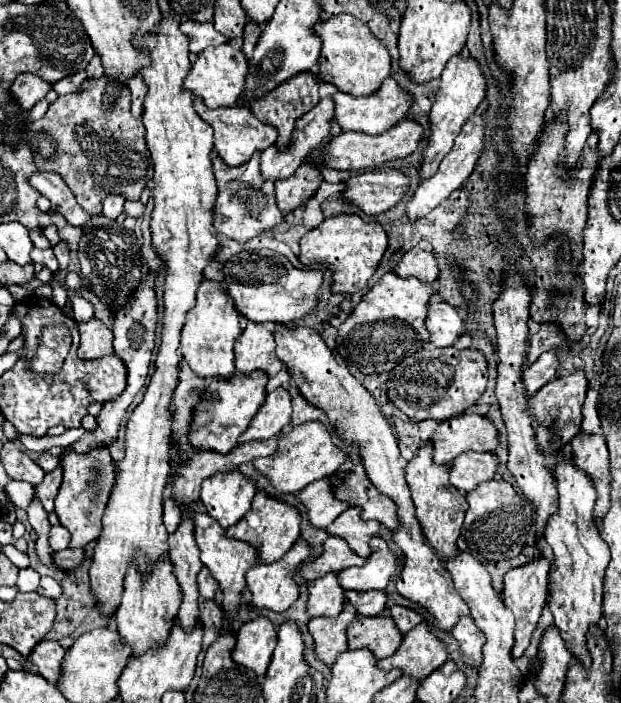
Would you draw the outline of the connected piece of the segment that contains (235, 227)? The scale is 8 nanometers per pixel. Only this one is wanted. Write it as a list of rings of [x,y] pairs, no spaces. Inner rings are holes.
[[[260,150],[242,166],[228,166],[222,158],[214,158],[214,176],[218,182],[218,200],[214,206],[214,228],[218,234],[224,234],[240,244],[252,240],[254,236],[264,234],[266,230],[276,228],[286,220],[286,214],[276,204],[274,180],[264,180],[260,174]]]

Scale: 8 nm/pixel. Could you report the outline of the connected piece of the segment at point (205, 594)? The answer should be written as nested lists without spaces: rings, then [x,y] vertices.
[[[206,566],[198,574],[198,588],[200,588],[200,598],[202,600],[212,600],[216,590],[218,590],[218,582],[216,582],[216,578],[210,574],[210,570]]]

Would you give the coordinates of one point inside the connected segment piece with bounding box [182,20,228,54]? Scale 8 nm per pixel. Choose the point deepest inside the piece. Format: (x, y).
(202, 34)

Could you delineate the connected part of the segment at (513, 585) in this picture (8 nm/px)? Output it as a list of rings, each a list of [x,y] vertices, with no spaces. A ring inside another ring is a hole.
[[[538,556],[534,560],[530,560],[524,566],[516,566],[512,568],[506,576],[504,576],[504,590],[502,590],[502,600],[504,604],[514,612],[516,616],[516,644],[514,644],[514,658],[520,658],[532,638],[532,632],[538,624],[538,618],[542,614],[542,608],[546,606],[546,598],[548,598],[548,572],[550,572],[550,560],[544,556]]]

